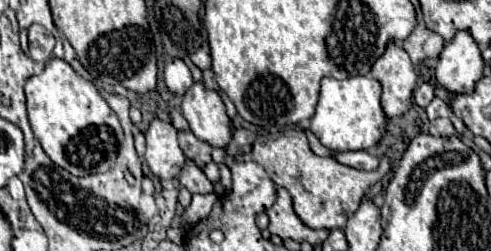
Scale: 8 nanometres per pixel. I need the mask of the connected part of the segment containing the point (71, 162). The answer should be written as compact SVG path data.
M50 58L42 74L28 78L24 92L32 132L52 162L74 176L106 172L114 164L118 152L114 130L120 130L118 116L100 96L98 88L76 74L66 60Z

